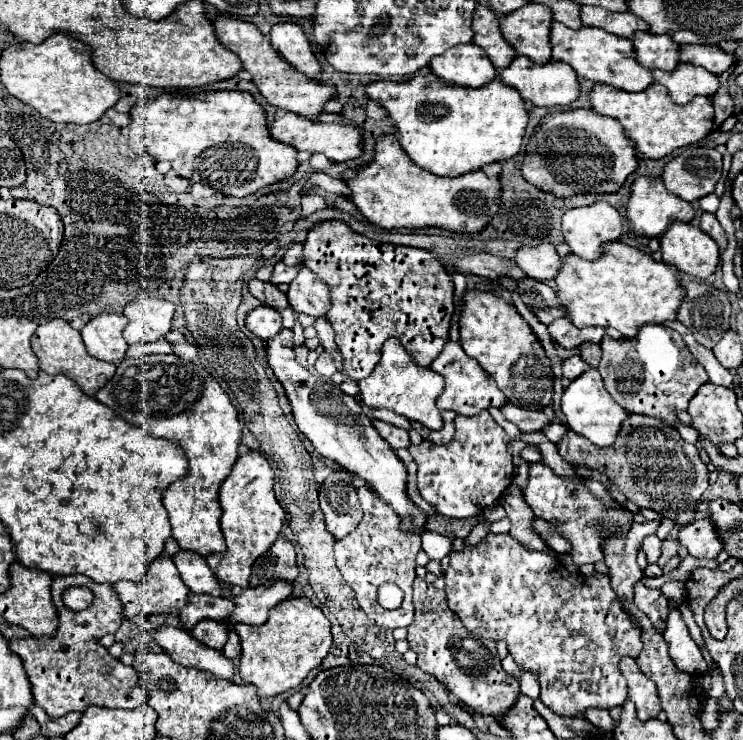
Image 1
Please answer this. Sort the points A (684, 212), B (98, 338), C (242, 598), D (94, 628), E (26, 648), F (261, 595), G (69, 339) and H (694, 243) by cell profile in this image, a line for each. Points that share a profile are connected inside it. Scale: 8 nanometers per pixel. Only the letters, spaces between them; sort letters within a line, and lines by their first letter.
A
B
C F
D E
G
H

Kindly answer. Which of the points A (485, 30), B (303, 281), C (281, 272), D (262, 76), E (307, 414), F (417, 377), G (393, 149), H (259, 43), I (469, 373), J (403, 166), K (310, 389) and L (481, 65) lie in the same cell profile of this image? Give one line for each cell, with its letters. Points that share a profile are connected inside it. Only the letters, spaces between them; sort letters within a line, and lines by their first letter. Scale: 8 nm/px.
A
B
C
D H
E K
F
G J
I
L

